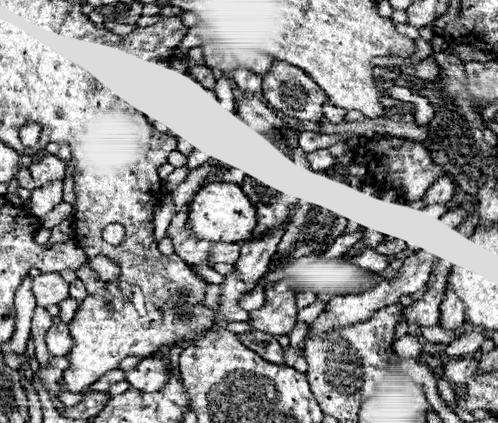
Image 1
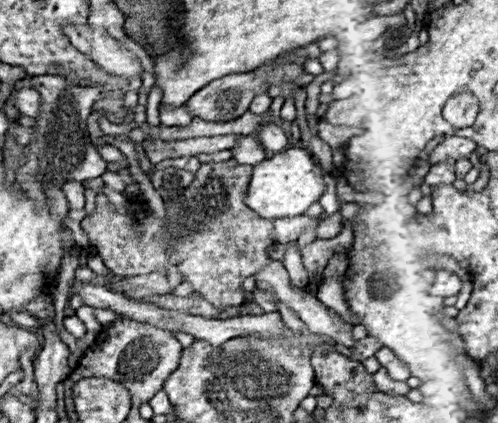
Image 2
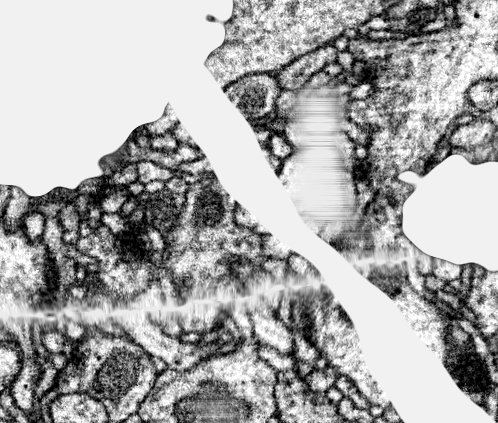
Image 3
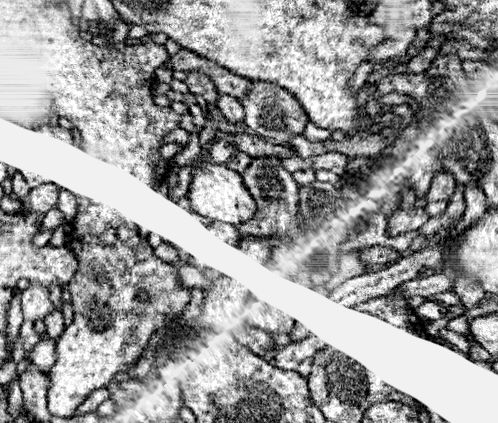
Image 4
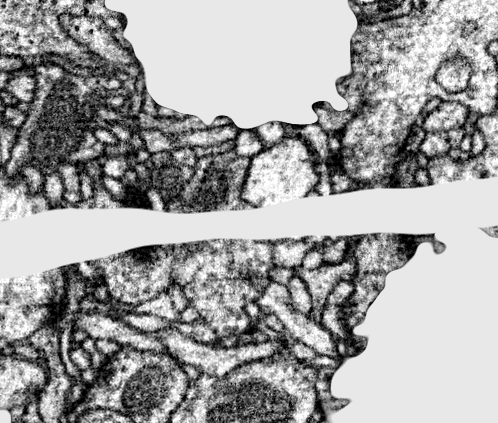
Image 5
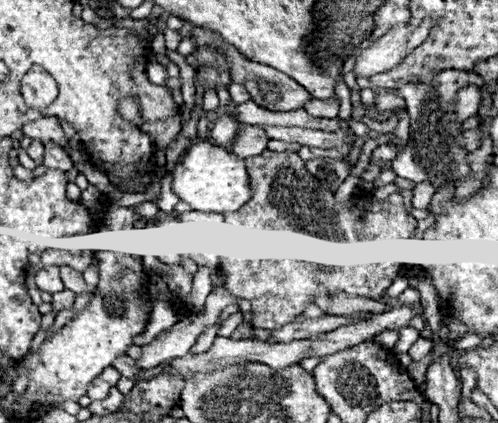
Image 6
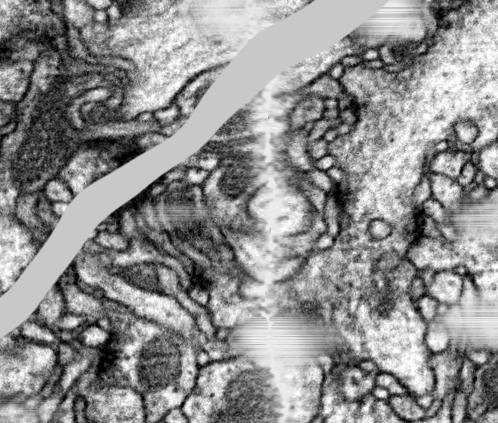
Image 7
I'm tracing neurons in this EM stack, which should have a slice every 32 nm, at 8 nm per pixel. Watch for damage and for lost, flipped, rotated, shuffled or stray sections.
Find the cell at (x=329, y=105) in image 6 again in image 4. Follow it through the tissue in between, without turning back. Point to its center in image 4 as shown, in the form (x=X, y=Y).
(x=314, y=134)

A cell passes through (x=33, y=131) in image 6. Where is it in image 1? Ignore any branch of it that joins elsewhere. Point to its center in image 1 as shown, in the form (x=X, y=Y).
(x=52, y=168)

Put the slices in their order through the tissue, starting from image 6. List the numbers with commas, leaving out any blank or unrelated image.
6, 2, 5, 3, 4, 7, 1

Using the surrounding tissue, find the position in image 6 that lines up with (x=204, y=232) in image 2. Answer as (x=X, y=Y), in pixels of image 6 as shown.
(x=294, y=226)

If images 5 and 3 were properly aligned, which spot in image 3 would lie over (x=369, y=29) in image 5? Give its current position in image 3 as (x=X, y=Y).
(x=398, y=45)

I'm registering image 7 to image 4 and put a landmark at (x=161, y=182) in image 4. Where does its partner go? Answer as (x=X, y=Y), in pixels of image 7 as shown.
(x=344, y=207)

